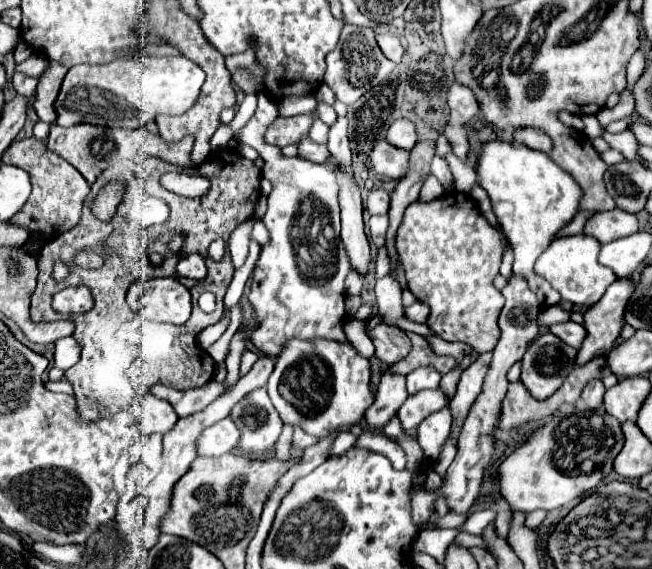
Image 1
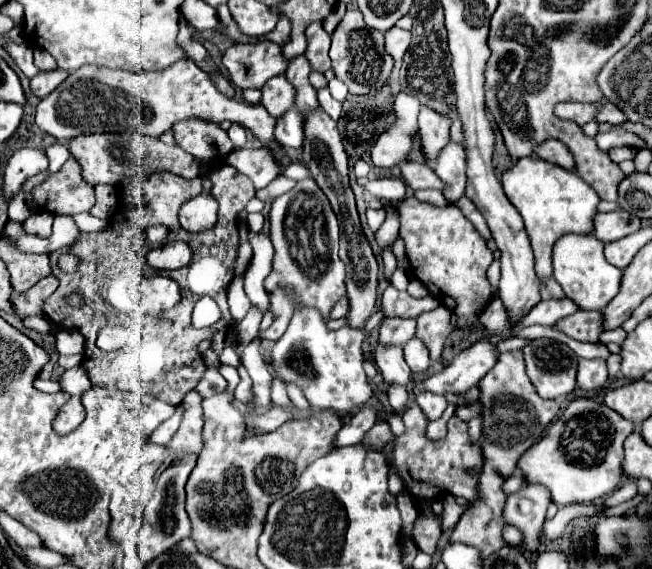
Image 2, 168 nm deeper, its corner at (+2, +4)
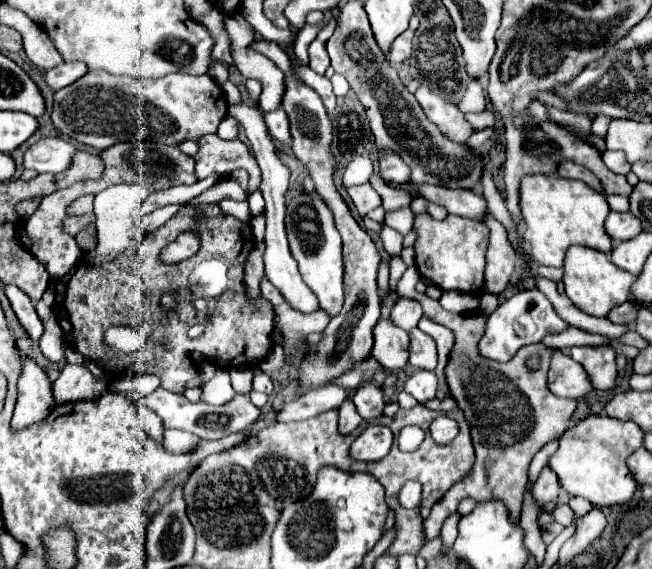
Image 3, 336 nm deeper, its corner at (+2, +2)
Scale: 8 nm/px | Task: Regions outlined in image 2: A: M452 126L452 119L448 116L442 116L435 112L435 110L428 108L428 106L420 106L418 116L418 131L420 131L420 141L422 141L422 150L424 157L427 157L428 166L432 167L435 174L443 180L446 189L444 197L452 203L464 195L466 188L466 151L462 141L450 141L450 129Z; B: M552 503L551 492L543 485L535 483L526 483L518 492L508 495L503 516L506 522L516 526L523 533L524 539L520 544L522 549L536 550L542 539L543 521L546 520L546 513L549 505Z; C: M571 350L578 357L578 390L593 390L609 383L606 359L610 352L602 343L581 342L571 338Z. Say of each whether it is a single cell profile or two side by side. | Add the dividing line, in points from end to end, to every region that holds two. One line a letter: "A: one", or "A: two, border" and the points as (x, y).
A: two, border (449, 140), (439, 151), (433, 167)
B: one
C: two, border (578, 357), (603, 357), (605, 359)

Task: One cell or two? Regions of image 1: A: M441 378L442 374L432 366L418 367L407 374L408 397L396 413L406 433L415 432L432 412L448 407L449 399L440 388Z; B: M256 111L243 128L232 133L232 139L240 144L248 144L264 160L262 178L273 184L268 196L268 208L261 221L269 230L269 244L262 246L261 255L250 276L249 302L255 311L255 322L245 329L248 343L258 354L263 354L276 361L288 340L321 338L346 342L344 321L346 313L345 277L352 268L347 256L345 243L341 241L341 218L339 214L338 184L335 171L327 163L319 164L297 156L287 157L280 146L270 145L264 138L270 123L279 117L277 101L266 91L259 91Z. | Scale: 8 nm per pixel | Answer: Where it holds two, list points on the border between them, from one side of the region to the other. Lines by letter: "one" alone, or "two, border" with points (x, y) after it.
A: two, border (439, 387), (418, 390), (408, 395)
B: one

